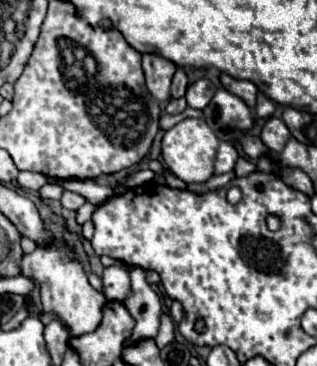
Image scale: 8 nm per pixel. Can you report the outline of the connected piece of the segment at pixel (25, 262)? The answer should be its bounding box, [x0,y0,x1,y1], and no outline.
[21,238,107,336]

